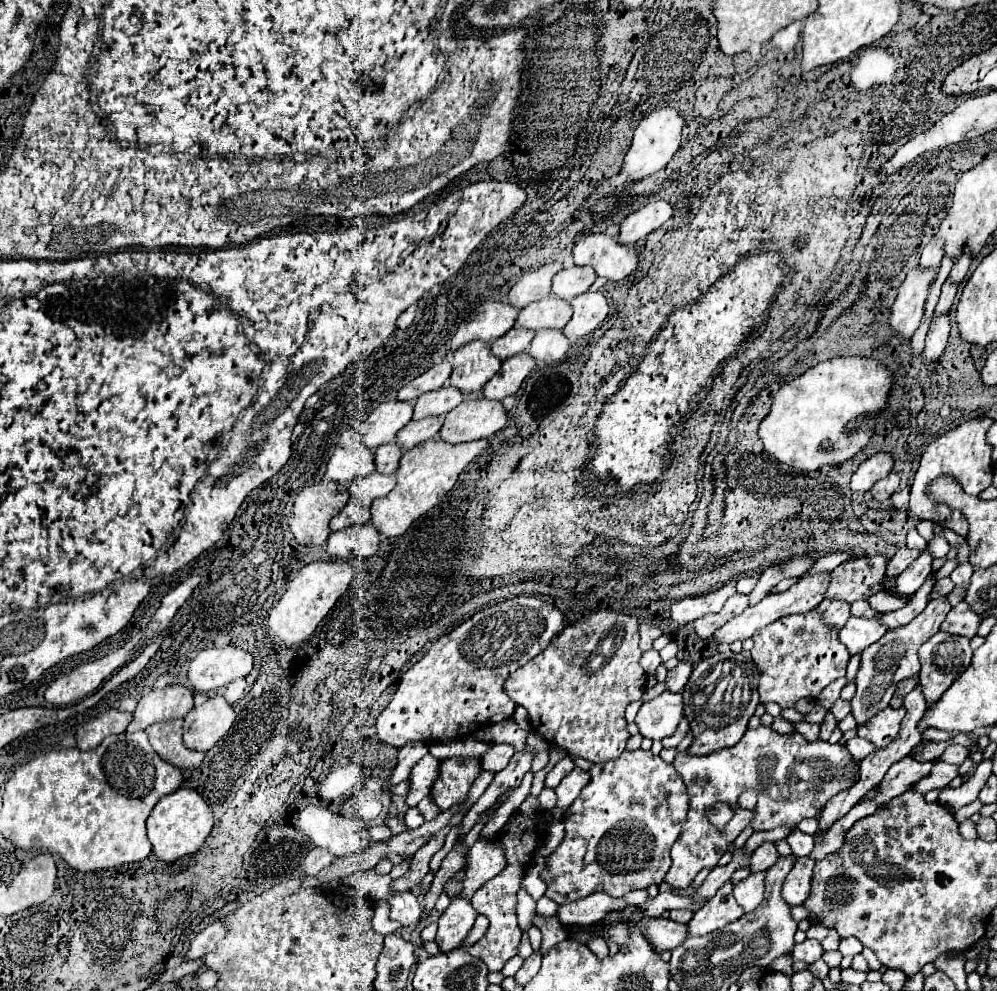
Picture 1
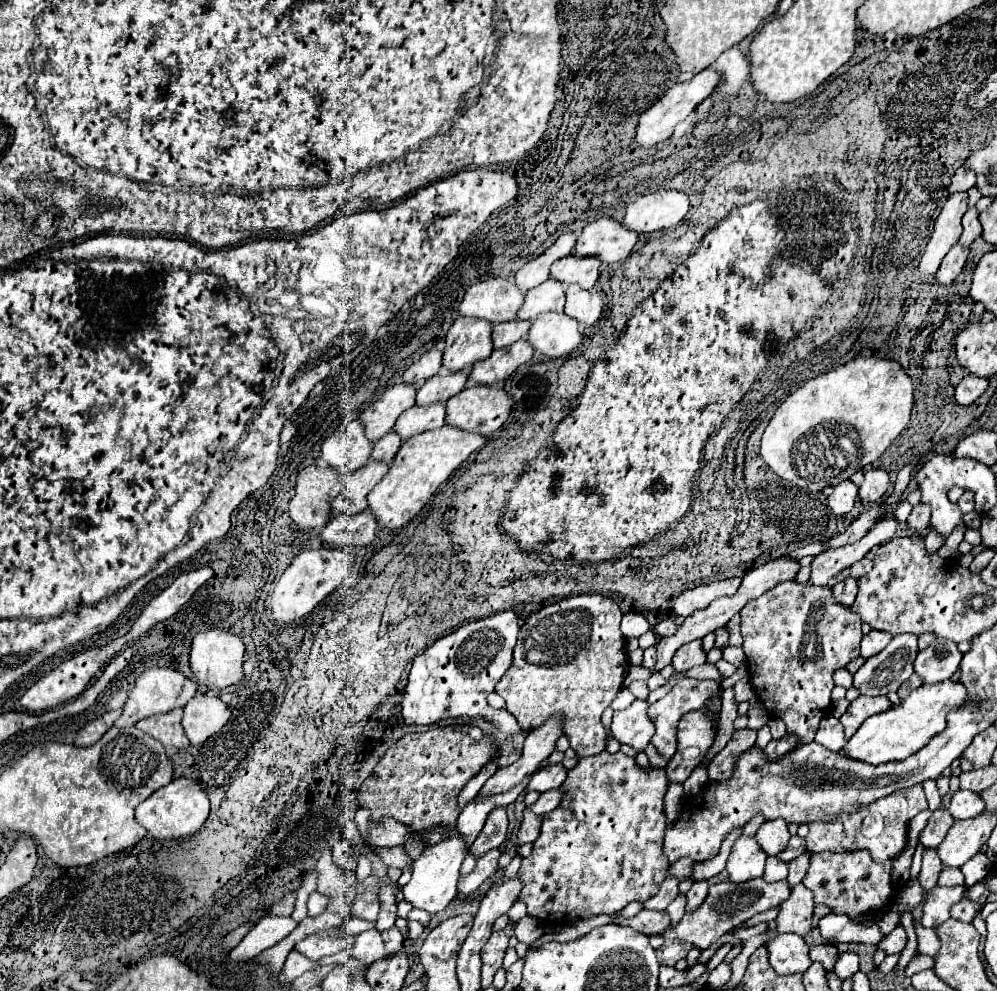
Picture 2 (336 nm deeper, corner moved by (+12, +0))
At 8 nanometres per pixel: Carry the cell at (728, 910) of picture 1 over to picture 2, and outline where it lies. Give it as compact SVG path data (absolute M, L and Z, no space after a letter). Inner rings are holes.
M777 934L765 942L769 950L769 962L777 974L805 972L811 966L809 946L797 934Z

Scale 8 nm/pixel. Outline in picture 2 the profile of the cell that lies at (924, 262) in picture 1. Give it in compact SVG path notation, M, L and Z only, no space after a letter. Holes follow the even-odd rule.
M963 166L953 174L951 178L951 186L949 186L949 194L955 194L955 192L967 192L969 188L975 186L975 172L971 170L965 170Z

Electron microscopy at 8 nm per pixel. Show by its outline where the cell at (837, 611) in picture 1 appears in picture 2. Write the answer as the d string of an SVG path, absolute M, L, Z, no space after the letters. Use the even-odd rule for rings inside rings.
M845 578L845 580L837 582L831 590L833 590L833 598L837 598L837 602L841 602L843 606L851 606L857 596L857 578Z

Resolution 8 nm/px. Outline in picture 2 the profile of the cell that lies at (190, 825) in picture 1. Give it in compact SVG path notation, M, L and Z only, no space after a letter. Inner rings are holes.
M177 778L157 790L151 798L143 800L135 808L135 820L143 826L155 840L177 840L195 834L209 816L209 798L207 794L189 778Z

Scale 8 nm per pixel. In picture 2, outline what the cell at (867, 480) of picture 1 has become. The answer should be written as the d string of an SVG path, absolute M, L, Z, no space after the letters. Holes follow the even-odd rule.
M843 480L837 486L833 486L833 492L827 500L829 500L829 508L833 510L833 514L843 516L853 508L855 498L857 498L857 486L851 480Z

